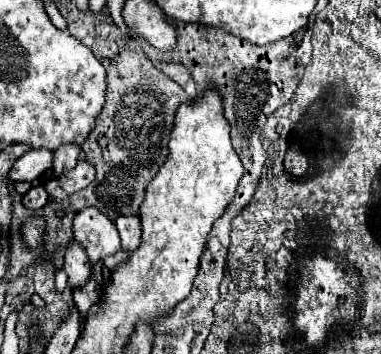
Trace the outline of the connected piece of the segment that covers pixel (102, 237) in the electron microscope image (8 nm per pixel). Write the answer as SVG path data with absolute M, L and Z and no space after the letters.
M97 208L79 210L75 214L73 234L75 240L85 248L91 266L103 262L107 256L121 250L119 232L115 224Z

